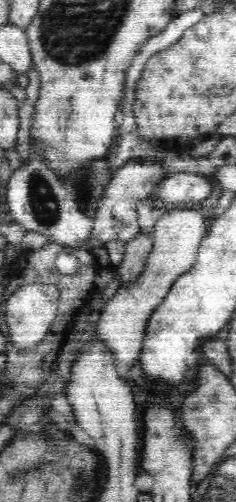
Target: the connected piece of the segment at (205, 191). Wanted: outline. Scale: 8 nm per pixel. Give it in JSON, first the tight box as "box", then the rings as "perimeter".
{"box":[156,172,213,208],"perimeter":[[[180,172],[170,178],[162,178],[156,192],[156,208],[172,208],[176,204],[199,207],[199,202],[208,200],[212,194],[213,180],[191,172]]]}

